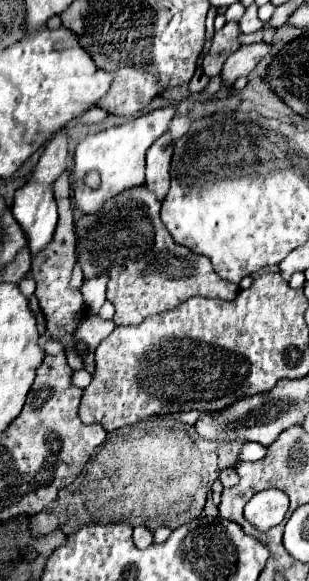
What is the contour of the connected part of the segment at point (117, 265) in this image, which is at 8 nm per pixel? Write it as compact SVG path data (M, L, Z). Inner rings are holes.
M134 186L130 190L120 192L118 196L104 202L102 210L96 214L84 214L76 222L76 258L84 272L84 280L96 278L96 276L108 276L108 300L114 304L114 324L138 324L148 314L158 314L168 308L176 308L178 304L186 302L192 296L204 296L204 298L222 298L230 300L238 294L238 284L228 282L220 278L212 262L200 254L190 252L188 248L174 242L170 232L160 220L160 202L156 200L154 192L146 186Z

